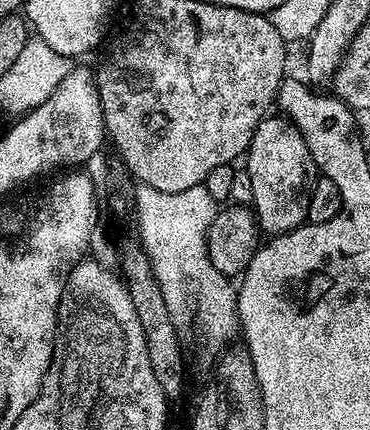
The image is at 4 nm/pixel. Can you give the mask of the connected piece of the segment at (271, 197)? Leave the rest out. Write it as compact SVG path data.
M267 115L260 126L256 126L256 134L244 157L244 172L252 180L253 215L259 229L270 238L283 236L307 223L312 191L310 172L315 171L314 159L297 126L288 118L274 115Z

